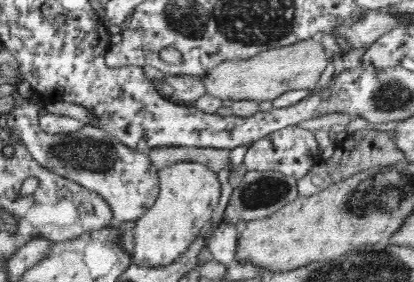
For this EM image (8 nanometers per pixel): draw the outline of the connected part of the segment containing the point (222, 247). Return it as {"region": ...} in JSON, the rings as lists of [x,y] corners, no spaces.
{"region":[[[222,221],[212,237],[210,237],[207,248],[214,256],[214,260],[228,266],[235,262],[237,257],[238,239],[240,228],[234,224]]]}

